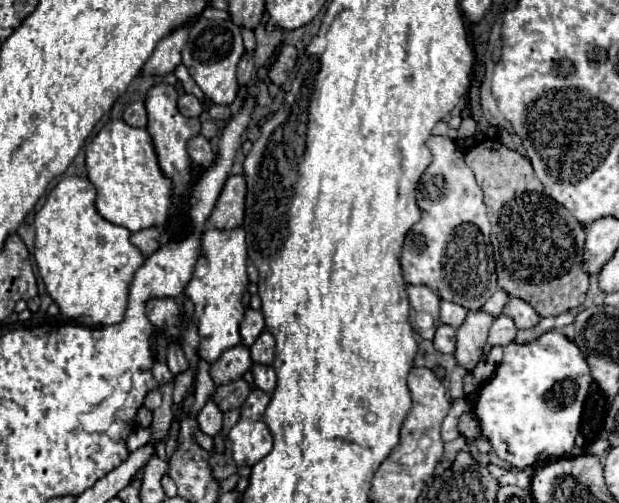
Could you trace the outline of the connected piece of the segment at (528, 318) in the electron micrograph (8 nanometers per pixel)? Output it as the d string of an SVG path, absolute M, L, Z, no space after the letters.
M509 297L509 301L503 307L503 313L513 317L519 329L531 329L539 323L539 315L535 313L535 309L531 309L531 305L527 305L527 301L519 297Z

